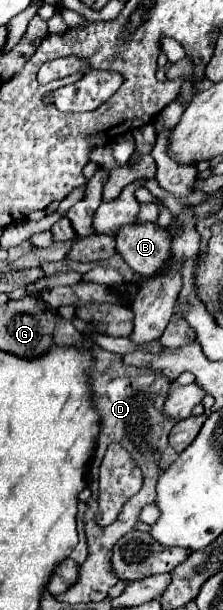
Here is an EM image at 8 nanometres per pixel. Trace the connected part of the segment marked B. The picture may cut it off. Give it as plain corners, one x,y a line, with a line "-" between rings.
155,224
121,226
115,242
123,260
141,276
157,276
169,266
169,232

